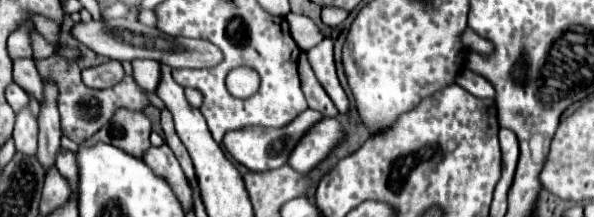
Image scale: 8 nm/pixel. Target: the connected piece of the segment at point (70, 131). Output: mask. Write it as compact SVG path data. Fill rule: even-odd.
M52 55L52 57L44 59L44 61L36 61L36 67L38 67L42 77L54 77L58 81L58 89L60 89L58 109L60 109L60 119L62 119L62 133L68 139L76 141L76 143L82 143L82 141L90 139L100 127L104 127L110 121L114 109L118 109L118 107L144 109L144 105L148 105L148 99L146 99L144 91L128 75L126 75L126 79L122 83L118 83L118 85L114 85L110 89L96 91L96 89L88 89L82 83L78 65L70 65L58 55Z

